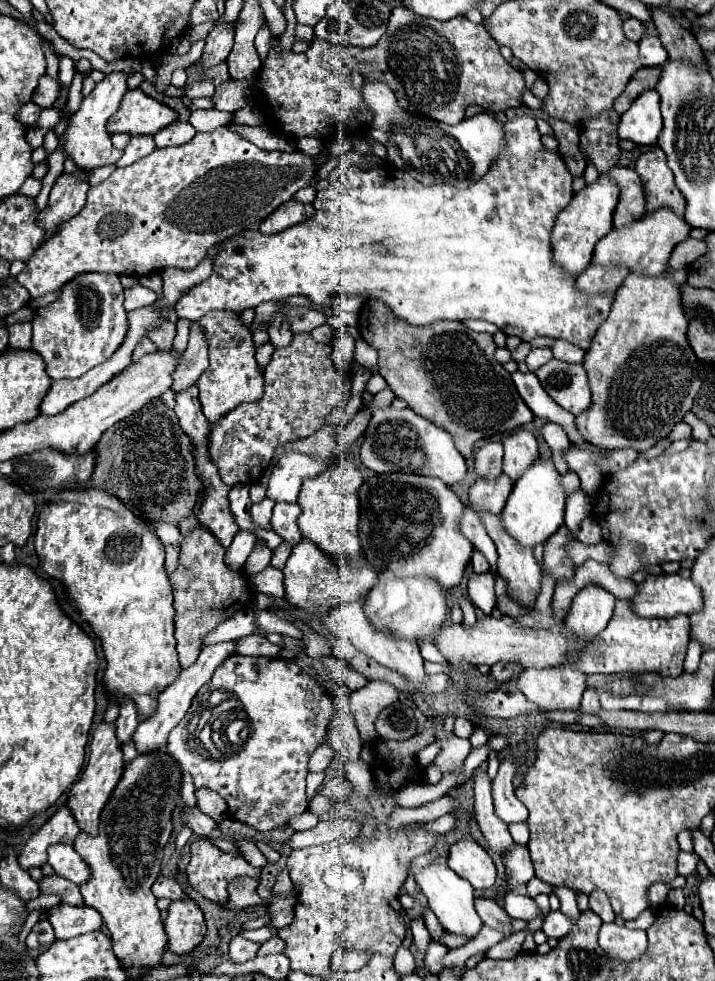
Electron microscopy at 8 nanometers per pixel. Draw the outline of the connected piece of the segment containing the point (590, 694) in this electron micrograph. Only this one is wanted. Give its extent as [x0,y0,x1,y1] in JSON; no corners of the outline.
[581,690,599,714]

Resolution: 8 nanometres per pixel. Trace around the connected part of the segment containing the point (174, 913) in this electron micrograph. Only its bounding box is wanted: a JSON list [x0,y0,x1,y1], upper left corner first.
[165,900,207,954]

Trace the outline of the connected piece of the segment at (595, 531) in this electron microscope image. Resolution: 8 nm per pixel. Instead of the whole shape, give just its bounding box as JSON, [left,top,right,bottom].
[575,518,603,544]

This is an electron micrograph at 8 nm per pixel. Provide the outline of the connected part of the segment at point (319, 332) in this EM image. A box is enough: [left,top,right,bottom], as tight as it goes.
[311,324,334,343]

